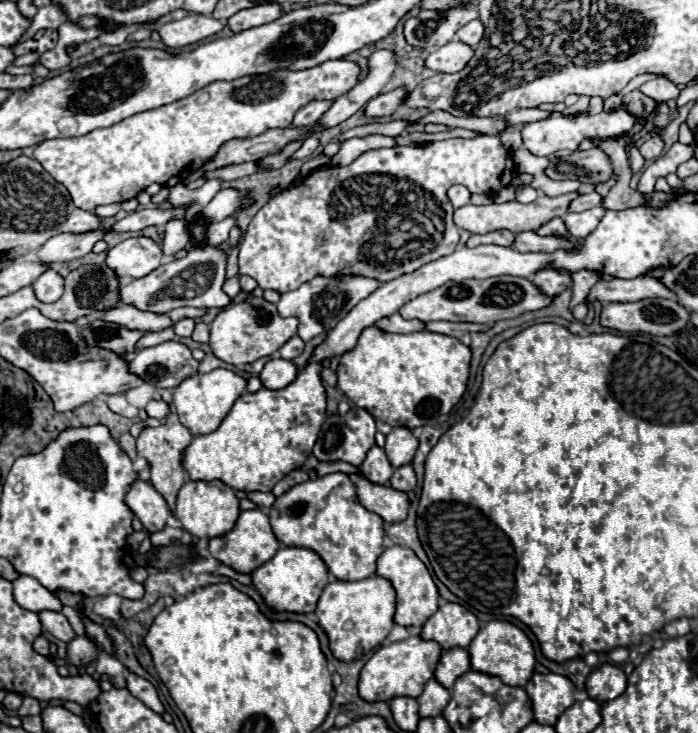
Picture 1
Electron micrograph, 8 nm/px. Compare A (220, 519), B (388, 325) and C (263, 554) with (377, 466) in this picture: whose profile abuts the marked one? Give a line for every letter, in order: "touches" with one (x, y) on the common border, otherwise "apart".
A: apart
B: apart
C: apart

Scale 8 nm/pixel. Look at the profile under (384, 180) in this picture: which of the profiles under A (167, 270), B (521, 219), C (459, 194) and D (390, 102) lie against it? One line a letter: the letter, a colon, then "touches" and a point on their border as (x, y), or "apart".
A: touches (223, 290)
B: touches (454, 222)
C: touches (456, 184)
D: apart

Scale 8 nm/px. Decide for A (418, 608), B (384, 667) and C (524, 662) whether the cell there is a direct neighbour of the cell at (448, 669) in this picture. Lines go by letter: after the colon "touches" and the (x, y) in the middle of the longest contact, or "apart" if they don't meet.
A: apart
B: touches (437, 663)
C: touches (469, 658)

